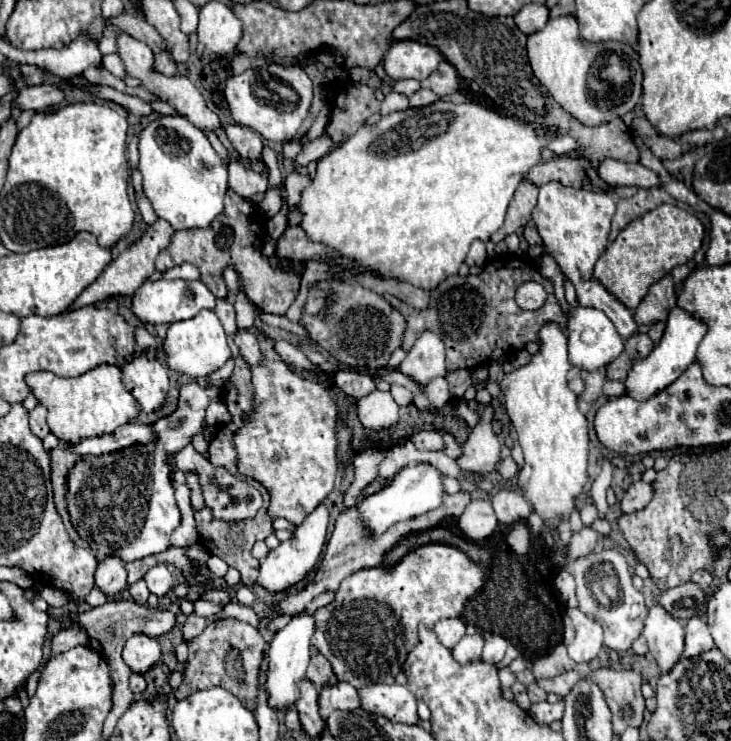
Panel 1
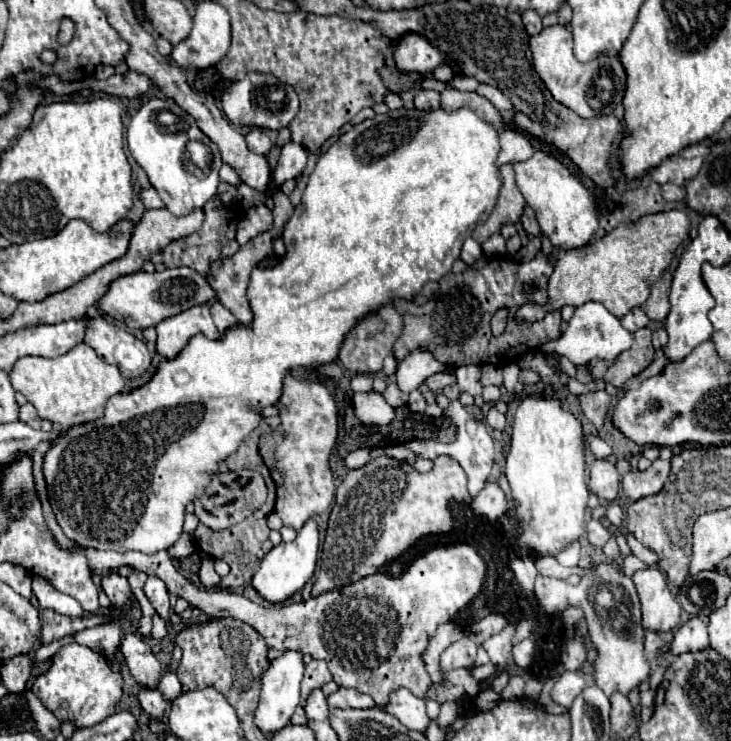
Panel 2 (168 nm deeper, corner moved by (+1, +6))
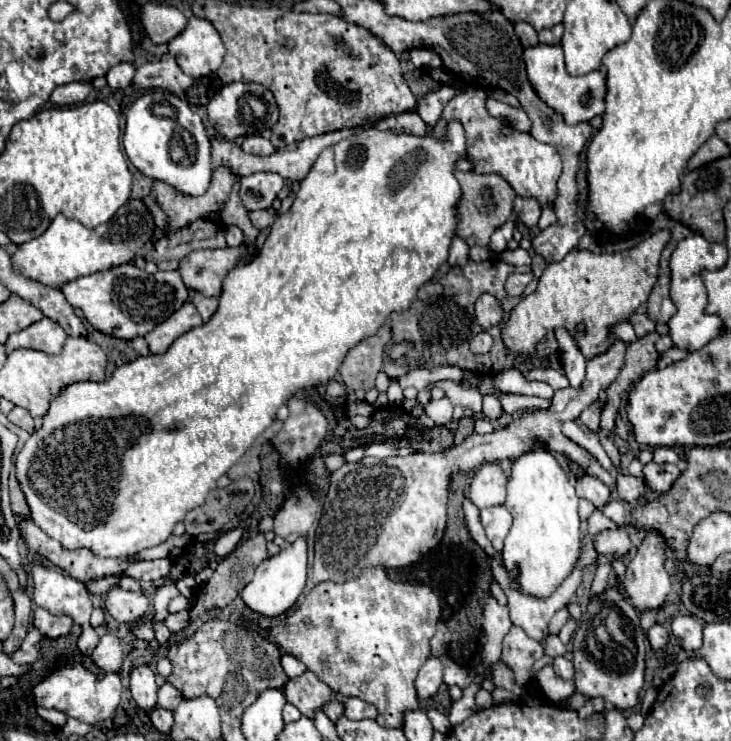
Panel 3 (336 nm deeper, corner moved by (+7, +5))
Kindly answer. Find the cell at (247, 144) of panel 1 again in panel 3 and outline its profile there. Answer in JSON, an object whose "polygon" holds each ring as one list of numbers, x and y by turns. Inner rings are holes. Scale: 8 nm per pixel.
{"polygon":[[248,135,248,137,244,137,242,147,244,147,244,151,248,151,252,155,270,155,274,151,272,143,268,139,264,139,262,135]]}

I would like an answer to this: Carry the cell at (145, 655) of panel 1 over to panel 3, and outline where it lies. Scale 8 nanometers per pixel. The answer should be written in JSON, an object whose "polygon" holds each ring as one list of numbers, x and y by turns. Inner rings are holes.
{"polygon":[[138,665,132,669,132,677,130,677,130,691,134,701,138,703,140,709,150,711,152,707,156,707,156,681,154,681,154,673,148,665]]}

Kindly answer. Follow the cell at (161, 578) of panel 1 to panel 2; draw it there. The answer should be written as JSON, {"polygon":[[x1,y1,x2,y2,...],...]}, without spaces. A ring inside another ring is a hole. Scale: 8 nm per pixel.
{"polygon":[[150,576,150,578,146,580,146,584,144,584,144,594,146,594,146,598,152,602,152,606,156,608,158,616,168,624,172,610,170,610,170,604,168,604,166,584,164,584,160,578]]}

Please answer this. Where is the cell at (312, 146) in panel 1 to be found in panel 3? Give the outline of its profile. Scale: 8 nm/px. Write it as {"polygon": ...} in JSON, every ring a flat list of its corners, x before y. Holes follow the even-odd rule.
{"polygon":[[256,173,240,179,240,197,248,211,266,209,278,197,284,187,284,179,276,173]]}

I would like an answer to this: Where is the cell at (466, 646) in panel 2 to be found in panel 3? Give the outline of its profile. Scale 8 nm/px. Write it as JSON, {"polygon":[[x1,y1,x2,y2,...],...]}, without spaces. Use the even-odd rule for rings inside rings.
{"polygon":[[432,655,420,669,418,677,416,677,416,689,420,699,428,699,432,697,438,687,442,685,442,675,444,675,444,663,442,663,444,655]]}

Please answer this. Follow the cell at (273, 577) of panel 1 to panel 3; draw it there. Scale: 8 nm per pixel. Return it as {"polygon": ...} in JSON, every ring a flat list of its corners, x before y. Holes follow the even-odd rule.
{"polygon":[[300,537,294,543,290,543,286,549,282,549,278,555,264,559,256,567,254,579,242,589,240,597,252,611,266,617,276,617,288,611,304,591,306,567,308,567,308,545,306,545,306,537]]}

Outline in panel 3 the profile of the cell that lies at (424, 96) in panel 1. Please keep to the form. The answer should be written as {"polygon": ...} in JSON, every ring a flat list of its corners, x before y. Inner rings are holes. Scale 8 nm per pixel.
{"polygon":[[442,87,438,91,432,91,418,101,416,113,424,119,424,123,434,127,436,121,440,119,440,111,444,109,444,103,448,103,448,99,452,99,452,95,458,95,458,93,460,91,452,89,452,87]]}

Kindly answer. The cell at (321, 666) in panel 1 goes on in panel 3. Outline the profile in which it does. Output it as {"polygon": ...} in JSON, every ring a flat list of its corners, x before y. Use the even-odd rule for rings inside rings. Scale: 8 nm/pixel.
{"polygon":[[306,671,300,677,288,679,284,695,288,703,296,705,302,711,302,715,312,717,316,709,320,709,330,699,332,689,324,681,320,681,312,671]]}

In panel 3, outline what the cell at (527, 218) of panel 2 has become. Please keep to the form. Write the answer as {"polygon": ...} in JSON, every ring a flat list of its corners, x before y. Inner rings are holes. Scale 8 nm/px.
{"polygon":[[518,197,514,201,514,213,516,213,516,219,520,223,534,227,534,225,538,225,538,219,540,219,540,205,536,203,536,199]]}

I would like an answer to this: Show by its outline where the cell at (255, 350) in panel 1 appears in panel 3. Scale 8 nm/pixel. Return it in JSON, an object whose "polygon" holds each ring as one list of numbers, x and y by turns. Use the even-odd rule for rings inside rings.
{"polygon":[[194,293,190,301,196,305,196,309,198,309,198,313,202,315,204,321,208,321,208,319,216,313,216,309,218,309,218,299,206,297,206,295,202,295,202,293]]}

